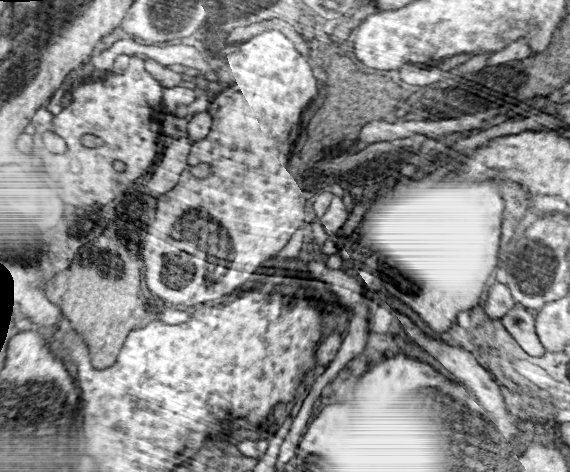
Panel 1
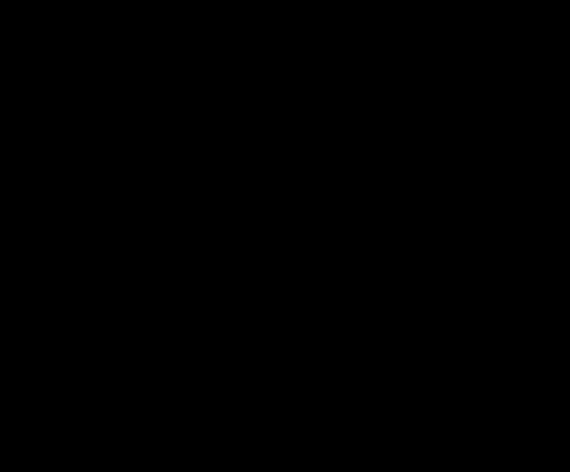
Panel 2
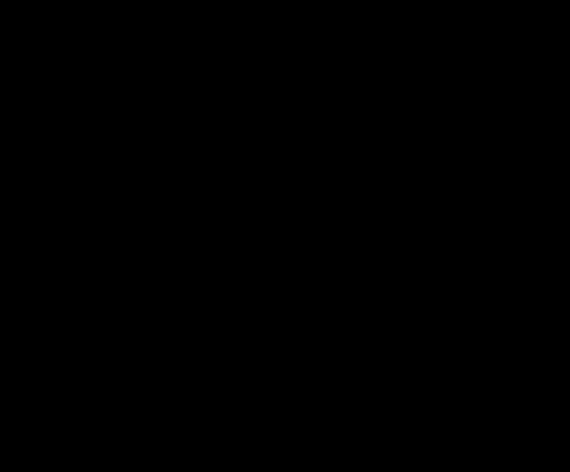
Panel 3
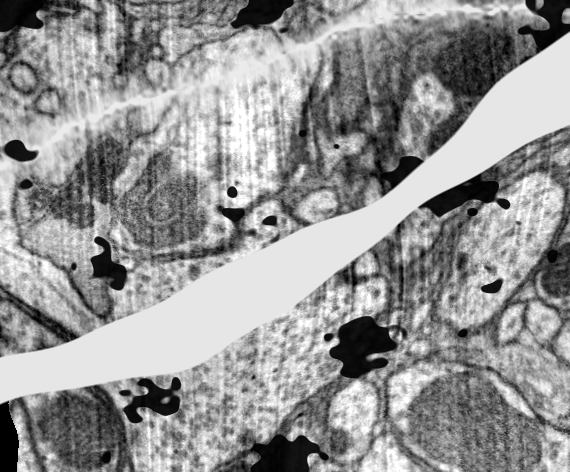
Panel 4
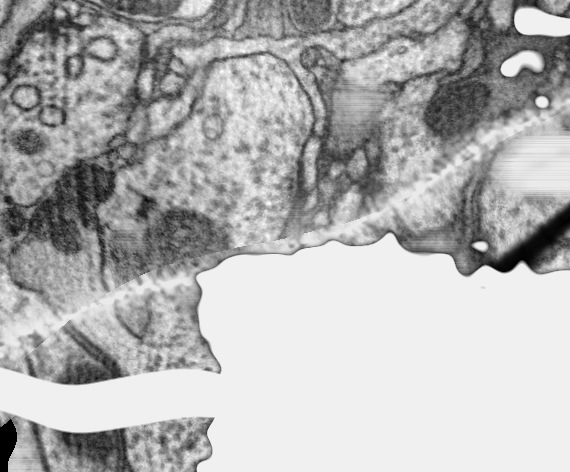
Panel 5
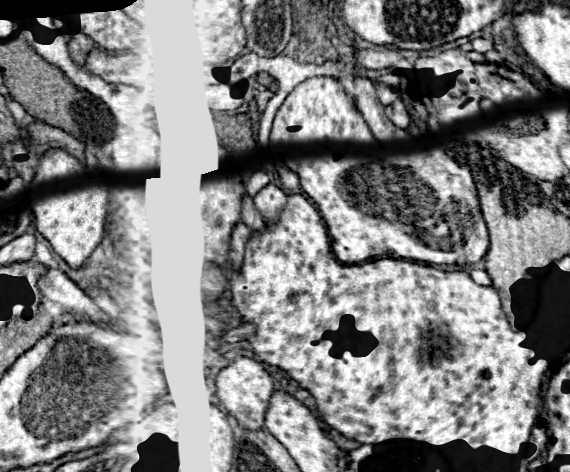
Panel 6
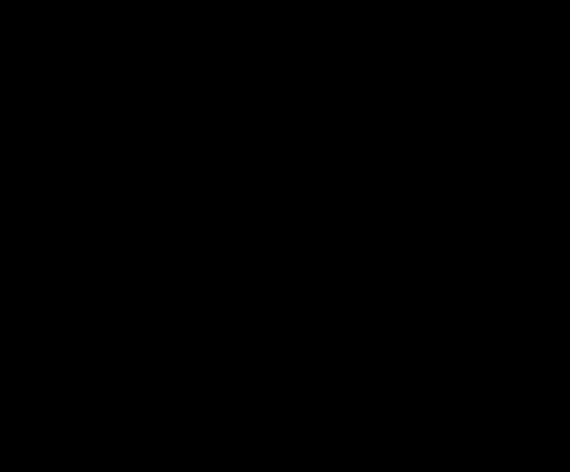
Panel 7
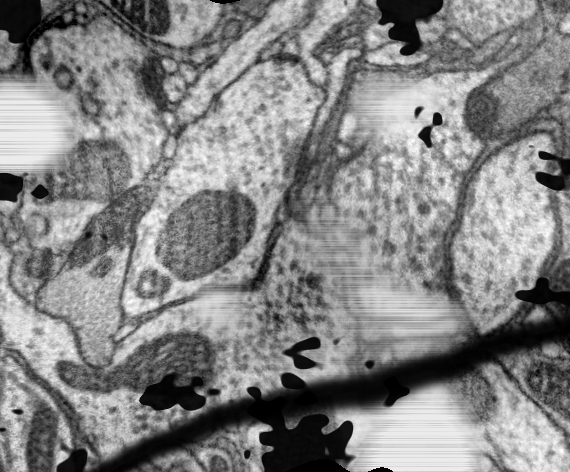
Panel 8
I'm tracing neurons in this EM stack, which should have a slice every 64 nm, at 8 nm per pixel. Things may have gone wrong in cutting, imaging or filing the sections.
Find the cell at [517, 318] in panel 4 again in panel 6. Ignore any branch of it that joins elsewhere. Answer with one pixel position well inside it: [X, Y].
[54, 286]

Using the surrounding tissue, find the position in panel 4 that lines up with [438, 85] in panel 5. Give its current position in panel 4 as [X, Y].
[451, 24]

